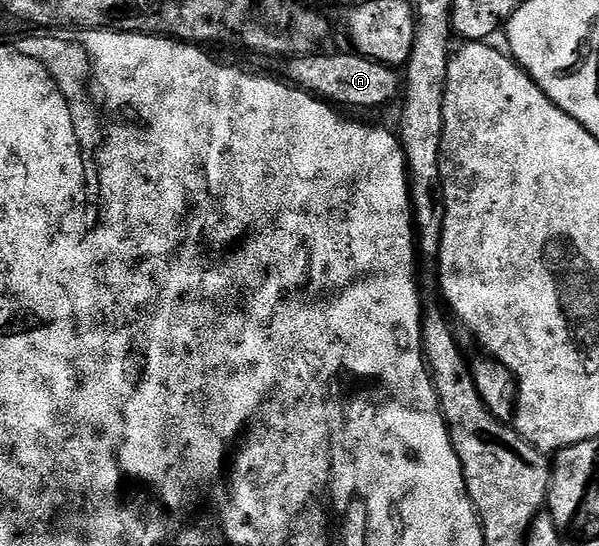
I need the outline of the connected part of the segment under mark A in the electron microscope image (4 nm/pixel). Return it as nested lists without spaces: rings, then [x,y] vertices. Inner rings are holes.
[[[319,51],[303,57],[289,58],[285,62],[285,80],[297,89],[305,89],[313,97],[321,97],[323,101],[328,101],[335,107],[345,107],[347,110],[382,109],[385,105],[392,104],[394,100],[397,102],[403,96],[404,81],[395,66],[361,57],[353,51],[330,52]]]

